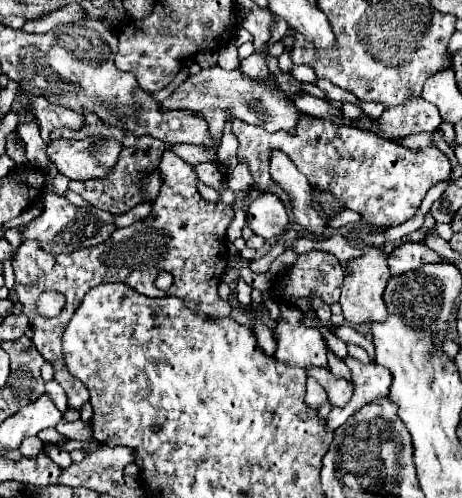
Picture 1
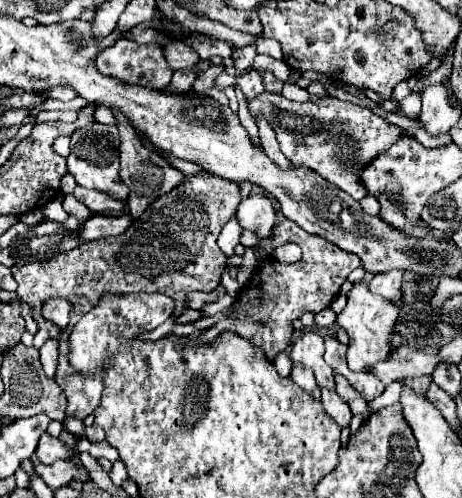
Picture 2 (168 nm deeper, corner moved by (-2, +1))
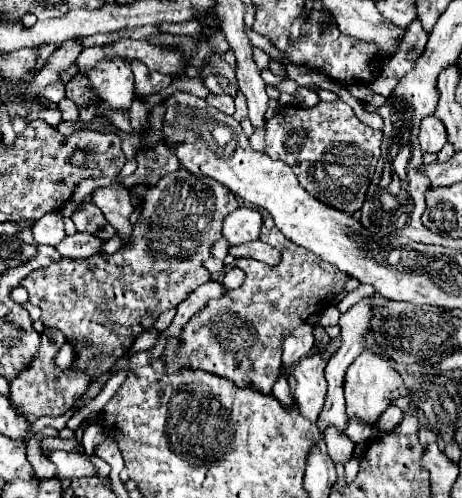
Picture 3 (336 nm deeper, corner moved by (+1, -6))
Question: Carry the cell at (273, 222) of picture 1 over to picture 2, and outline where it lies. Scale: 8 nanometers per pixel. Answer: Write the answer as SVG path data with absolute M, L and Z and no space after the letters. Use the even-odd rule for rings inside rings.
M248 195L236 209L238 223L242 229L258 233L260 239L270 235L270 229L276 225L276 211L266 195Z

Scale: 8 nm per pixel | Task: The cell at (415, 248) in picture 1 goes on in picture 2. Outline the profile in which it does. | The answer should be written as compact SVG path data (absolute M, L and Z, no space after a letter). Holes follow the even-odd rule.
M394 269L392 273L378 273L374 279L368 283L368 289L380 297L384 297L390 303L398 303L402 297L402 275L404 271Z

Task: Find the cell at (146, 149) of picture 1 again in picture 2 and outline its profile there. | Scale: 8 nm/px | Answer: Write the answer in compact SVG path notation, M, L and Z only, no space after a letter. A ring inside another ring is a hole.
M76 187L74 189L74 197L84 203L94 215L102 215L106 211L120 211L122 209L122 203L114 201L112 197L104 195L104 193L98 193L98 191L92 191L92 189L84 189L84 187Z

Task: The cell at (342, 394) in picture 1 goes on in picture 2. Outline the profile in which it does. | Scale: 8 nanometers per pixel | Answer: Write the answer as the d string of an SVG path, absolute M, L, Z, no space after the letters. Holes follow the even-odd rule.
M322 389L322 405L324 405L326 415L332 417L332 421L336 421L336 425L340 425L340 427L350 425L352 413L350 413L348 403L342 397L338 397L336 393L330 393L328 389Z

